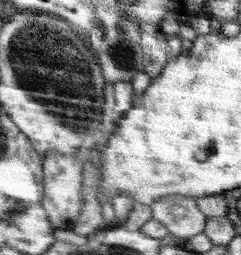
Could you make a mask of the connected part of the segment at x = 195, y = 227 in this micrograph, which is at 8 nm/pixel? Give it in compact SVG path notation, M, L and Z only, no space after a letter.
M164 196L150 207L152 218L163 223L170 234L178 238L189 239L195 234L201 234L209 218L199 210L196 198L190 196Z

